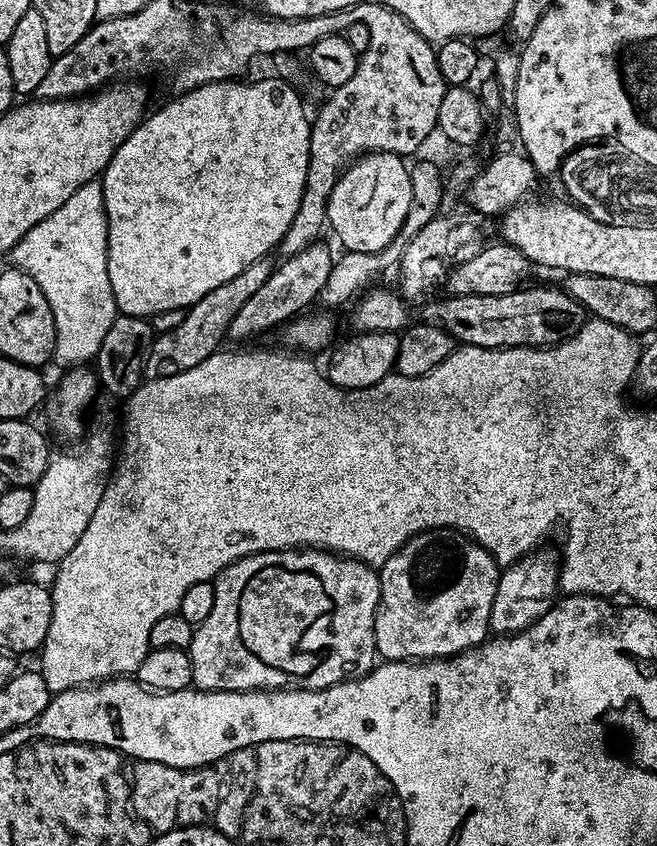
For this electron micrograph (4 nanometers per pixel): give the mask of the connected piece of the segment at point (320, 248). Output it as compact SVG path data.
M315 242L306 246L304 250L298 250L298 254L285 257L279 262L281 264L277 263L273 267L265 284L242 305L238 314L234 314L234 322L230 322L228 327L229 341L248 340L251 336L262 335L270 328L279 329L287 325L289 320L301 315L309 306L315 305L322 286L326 286L326 278L330 278L334 252L331 252L324 242Z

